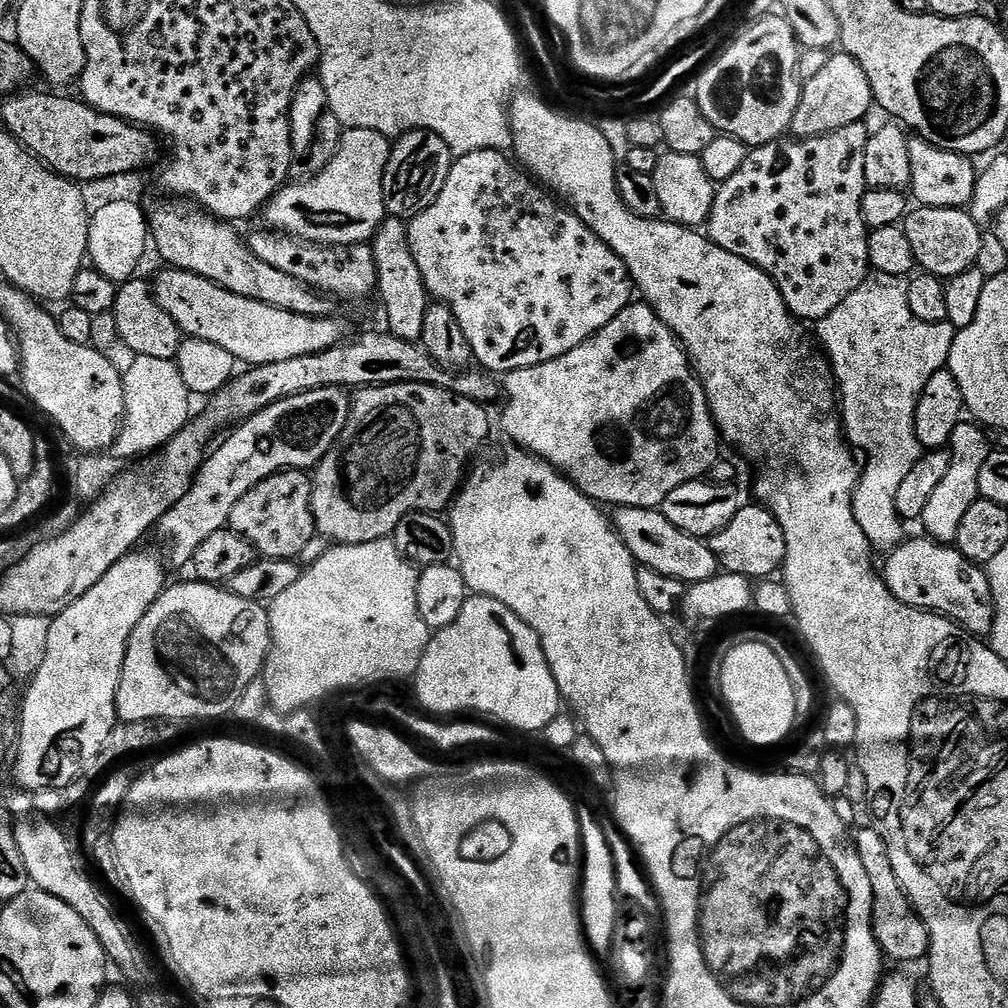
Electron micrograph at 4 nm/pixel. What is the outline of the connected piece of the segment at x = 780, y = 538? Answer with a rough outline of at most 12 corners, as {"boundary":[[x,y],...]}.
{"boundary":[[745,503],[707,542],[725,573],[775,577],[786,534],[769,508]]}

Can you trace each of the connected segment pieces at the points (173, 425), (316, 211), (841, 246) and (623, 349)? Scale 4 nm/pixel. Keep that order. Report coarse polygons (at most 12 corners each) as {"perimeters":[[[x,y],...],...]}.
{"perimeters":[[[138,356],[122,372],[124,462],[163,448],[194,401],[176,360]],[[349,128],[315,178],[264,205],[269,229],[363,244],[386,218],[393,141]],[[861,122],[753,148],[708,239],[815,322],[870,275]],[[643,302],[502,380],[504,432],[659,509],[722,437]]]}

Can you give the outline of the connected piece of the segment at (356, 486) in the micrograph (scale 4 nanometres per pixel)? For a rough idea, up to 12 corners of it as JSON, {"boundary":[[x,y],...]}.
{"boundary":[[425,384],[351,397],[314,469],[321,537],[440,514],[485,405]]}

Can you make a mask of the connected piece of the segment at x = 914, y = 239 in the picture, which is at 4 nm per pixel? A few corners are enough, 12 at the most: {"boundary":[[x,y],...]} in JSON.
{"boundary":[[916,206],[902,221],[927,275],[976,266],[982,227],[963,208]]}

